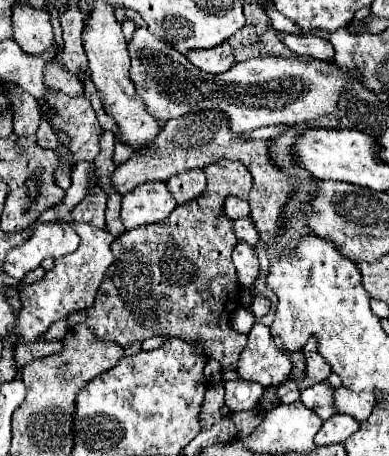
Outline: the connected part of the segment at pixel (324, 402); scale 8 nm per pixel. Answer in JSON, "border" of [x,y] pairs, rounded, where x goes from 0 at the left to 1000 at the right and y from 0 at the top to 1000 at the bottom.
{"border":[[[823,840],[823,844],[807,844],[807,849],[792,849],[776,857],[776,879],[787,893],[797,893],[802,901],[817,906],[817,914],[828,923],[848,919],[864,901],[859,893],[859,871],[853,871],[853,853],[843,840]]]}

